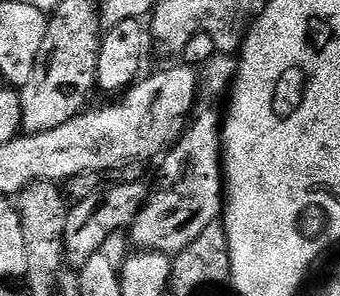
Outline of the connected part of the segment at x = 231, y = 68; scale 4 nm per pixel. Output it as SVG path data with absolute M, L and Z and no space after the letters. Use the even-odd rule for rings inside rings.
M213 54L200 67L199 101L195 113L181 137L160 159L157 179L148 191L141 210L127 234L133 237L138 251L154 250L170 256L183 252L207 228L218 221L223 210L223 114L213 105L226 97L236 79L238 59L231 54ZM225 94L225 95L224 95Z

